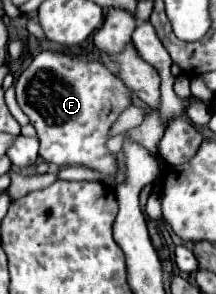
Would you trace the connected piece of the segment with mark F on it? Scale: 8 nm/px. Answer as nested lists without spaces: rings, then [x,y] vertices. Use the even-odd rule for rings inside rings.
[[[42,52],[20,74],[20,78],[16,82],[16,100],[22,108],[22,112],[30,118],[30,124],[36,128],[36,134],[40,138],[40,156],[48,164],[86,166],[86,168],[98,170],[104,178],[110,178],[110,180],[114,178],[116,162],[114,162],[114,154],[110,154],[106,150],[106,138],[108,138],[110,126],[116,122],[120,112],[124,112],[130,106],[128,90],[120,78],[110,74],[98,62],[80,60],[70,54]]]

